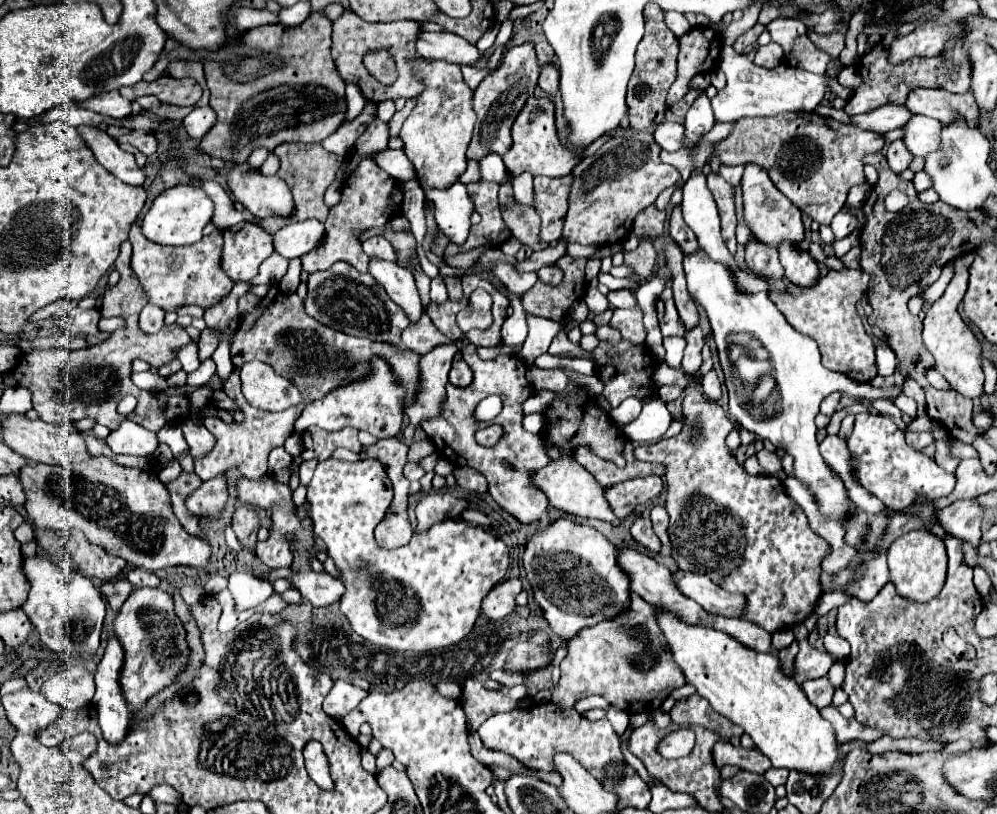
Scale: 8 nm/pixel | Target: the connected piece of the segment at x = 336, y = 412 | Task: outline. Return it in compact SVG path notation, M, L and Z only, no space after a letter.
M371 357L371 377L363 377L363 381L353 381L351 385L341 385L335 391L329 391L325 397L305 403L299 419L295 421L295 431L303 433L305 429L317 425L327 431L337 431L343 427L355 427L361 431L369 431L377 439L395 437L403 425L403 397L407 389L391 377L391 365L387 361L379 361L379 357Z

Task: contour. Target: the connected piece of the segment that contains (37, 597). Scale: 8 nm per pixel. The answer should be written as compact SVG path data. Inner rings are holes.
M47 555L25 559L23 573L31 583L31 589L21 609L39 631L41 643L53 651L71 651L85 657L95 655L105 617L105 601L93 581L73 569L63 569L57 563L51 563Z

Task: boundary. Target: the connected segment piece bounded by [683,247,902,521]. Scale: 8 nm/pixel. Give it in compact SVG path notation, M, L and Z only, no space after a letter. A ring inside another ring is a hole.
M697 247L693 253L683 257L683 267L687 275L687 289L689 295L697 305L701 305L707 313L707 319L713 329L713 339L717 343L719 361L725 373L725 383L729 389L729 405L731 415L737 419L737 423L755 433L761 439L769 439L773 445L783 447L793 457L793 477L807 485L815 497L815 503L819 505L819 513L823 517L835 517L837 521L843 521L853 515L855 503L847 499L847 487L843 485L841 477L835 477L827 465L823 465L823 457L819 453L819 443L815 439L815 415L819 413L821 401L833 393L841 391L847 397L853 399L888 399L902 394L902 385L894 384L888 389L875 388L869 383L857 383L851 381L845 373L829 371L821 365L821 355L817 349L817 343L811 337L805 337L797 333L783 313L775 307L775 303L769 299L767 293L743 293L735 285L735 275L731 269L727 269L719 261L711 261L707 253L703 253L701 247ZM729 333L751 333L755 339L761 341L761 345L769 351L771 365L773 365L773 379L777 383L777 401L769 405L769 401L751 411L747 403L735 393L733 377L731 377L731 361L727 351L727 335Z

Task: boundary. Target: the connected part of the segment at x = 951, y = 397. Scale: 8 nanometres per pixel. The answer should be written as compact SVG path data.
M935 391L927 393L927 415L939 421L951 435L959 437L965 443L973 443L977 437L977 429L971 423L973 401L965 399L959 393Z

